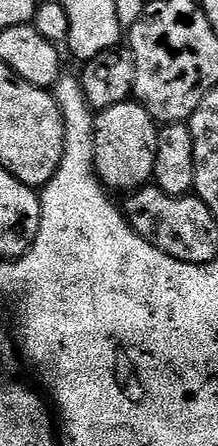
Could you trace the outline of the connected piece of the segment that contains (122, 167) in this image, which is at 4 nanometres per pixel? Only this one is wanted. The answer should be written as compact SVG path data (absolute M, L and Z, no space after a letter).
M130 98L119 102L119 106L111 106L107 110L96 113L95 126L95 162L93 170L96 179L106 189L132 194L138 188L144 188L153 179L155 170L155 154L157 153L157 134L159 125L153 115Z

